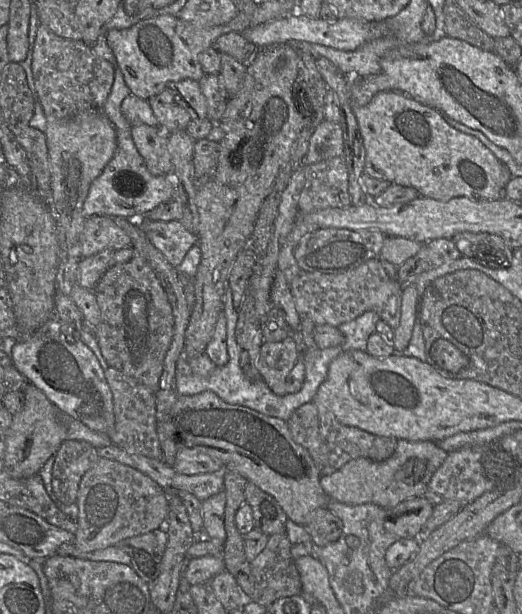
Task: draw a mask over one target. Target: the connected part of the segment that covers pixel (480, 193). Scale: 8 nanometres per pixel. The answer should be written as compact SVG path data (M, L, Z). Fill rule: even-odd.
M380 91L363 107L353 107L358 127L366 149L365 173L391 184L415 188L420 196L439 201L456 197L497 200L503 197L503 164L475 136L450 126L436 109L421 104L413 98L396 91Z

